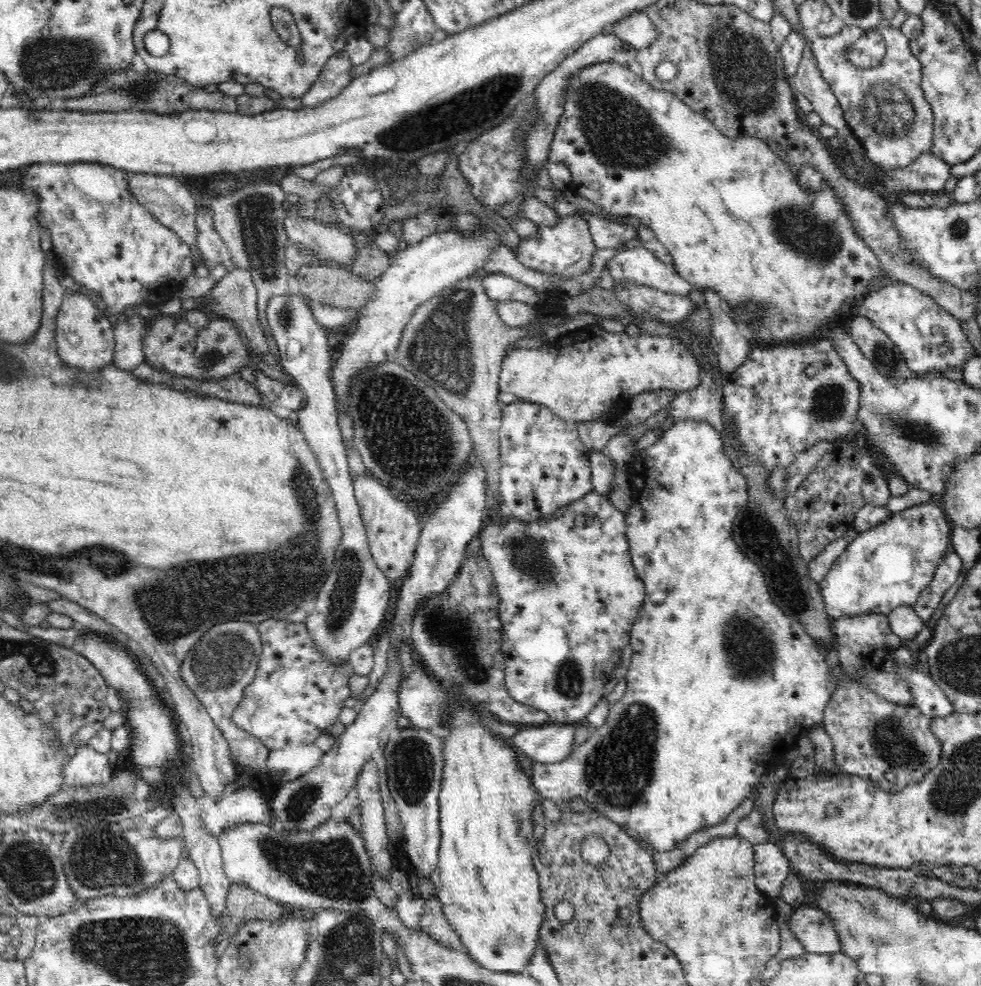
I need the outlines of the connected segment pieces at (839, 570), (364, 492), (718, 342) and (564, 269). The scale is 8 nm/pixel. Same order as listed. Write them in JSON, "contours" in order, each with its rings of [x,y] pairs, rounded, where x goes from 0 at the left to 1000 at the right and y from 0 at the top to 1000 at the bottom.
{"contours":[[[[954,506],[908,519],[904,526],[892,534],[875,540],[862,558],[849,570],[844,582],[834,590],[844,626],[854,630],[873,623],[893,622],[904,625],[915,615],[932,615],[936,603],[948,592],[955,574],[968,558],[968,540],[968,533]]],[[[373,479],[371,483],[360,485],[363,507],[367,512],[368,524],[374,542],[374,549],[385,576],[390,578],[400,594],[407,595],[408,590],[417,582],[423,565],[423,558],[429,543],[429,533],[421,518],[416,515],[415,507],[402,502],[387,486]]],[[[726,293],[716,296],[725,316],[725,351],[731,362],[733,377],[742,381],[756,371],[767,355],[766,343],[751,330],[740,313],[736,313],[736,302]]],[[[571,219],[567,229],[548,229],[546,239],[533,237],[526,258],[527,264],[537,272],[557,279],[585,282],[603,271],[603,262],[609,249],[602,243],[602,235],[596,220]]]]}

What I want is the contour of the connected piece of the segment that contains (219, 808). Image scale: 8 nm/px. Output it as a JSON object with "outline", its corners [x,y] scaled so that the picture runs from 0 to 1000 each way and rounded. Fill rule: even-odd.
{"outline":[[[247,797],[234,805],[226,804],[217,818],[206,822],[206,833],[214,846],[223,850],[232,839],[257,834],[275,837],[279,830],[267,802]]]}

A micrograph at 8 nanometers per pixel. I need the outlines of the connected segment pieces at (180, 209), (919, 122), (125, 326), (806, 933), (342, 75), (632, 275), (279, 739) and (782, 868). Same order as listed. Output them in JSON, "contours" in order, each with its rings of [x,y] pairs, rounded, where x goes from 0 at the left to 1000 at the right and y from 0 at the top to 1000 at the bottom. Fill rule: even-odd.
{"contours":[[[[130,176],[131,195],[137,197],[149,213],[153,214],[167,229],[178,235],[193,251],[196,256],[202,254],[200,242],[200,208],[199,197],[185,181],[177,177],[161,176]]],[[[905,24],[890,28],[898,34],[904,49],[899,63],[888,70],[875,69],[862,58],[862,47],[873,43],[877,37],[881,37],[885,29],[877,26],[860,25],[859,29],[850,37],[827,37],[827,52],[833,63],[833,70],[838,74],[838,79],[847,87],[857,111],[860,113],[860,121],[866,133],[877,143],[882,152],[880,161],[885,166],[891,166],[897,173],[905,175],[916,171],[924,171],[932,167],[938,158],[947,156],[951,148],[952,117],[948,104],[944,101],[939,88],[939,63],[928,51],[927,39],[924,39],[917,29],[909,28]]],[[[144,319],[130,322],[116,330],[116,370],[134,376],[148,367],[146,338],[149,324]]],[[[824,917],[811,921],[804,930],[803,941],[819,957],[822,966],[848,968],[857,965],[856,954],[846,930],[835,921]]],[[[340,54],[329,67],[326,77],[319,83],[312,95],[306,98],[309,108],[322,110],[329,103],[340,99],[359,83],[357,71],[361,65],[352,54]]],[[[634,253],[619,270],[630,291],[648,287],[693,300],[707,294],[703,286],[690,278],[686,268],[673,265],[657,253]]],[[[275,627],[265,632],[263,642],[267,651],[263,680],[257,693],[253,694],[243,716],[236,721],[236,732],[255,747],[261,747],[275,762],[291,759],[294,755],[319,755],[336,736],[346,730],[351,710],[358,708],[357,687],[362,685],[359,673],[337,673],[321,655],[318,643],[310,631],[296,631]]],[[[787,854],[769,857],[770,862],[770,897],[773,903],[783,908],[787,914],[796,911],[795,903],[803,888],[804,872],[796,860]]]]}

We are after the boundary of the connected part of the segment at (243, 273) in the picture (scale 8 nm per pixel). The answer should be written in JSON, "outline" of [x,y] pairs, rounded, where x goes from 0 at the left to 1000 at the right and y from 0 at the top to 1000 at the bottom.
{"outline":[[[241,272],[229,278],[220,290],[215,294],[215,297],[207,304],[200,304],[194,301],[186,300],[186,312],[189,315],[192,314],[204,314],[211,317],[213,320],[228,322],[235,324],[241,329],[253,347],[253,353],[256,355],[256,359],[264,366],[265,364],[260,361],[267,361],[267,359],[273,359],[273,347],[271,347],[270,338],[265,332],[264,313],[262,312],[262,292],[258,287],[257,277],[255,274],[249,274],[247,272]]]}

